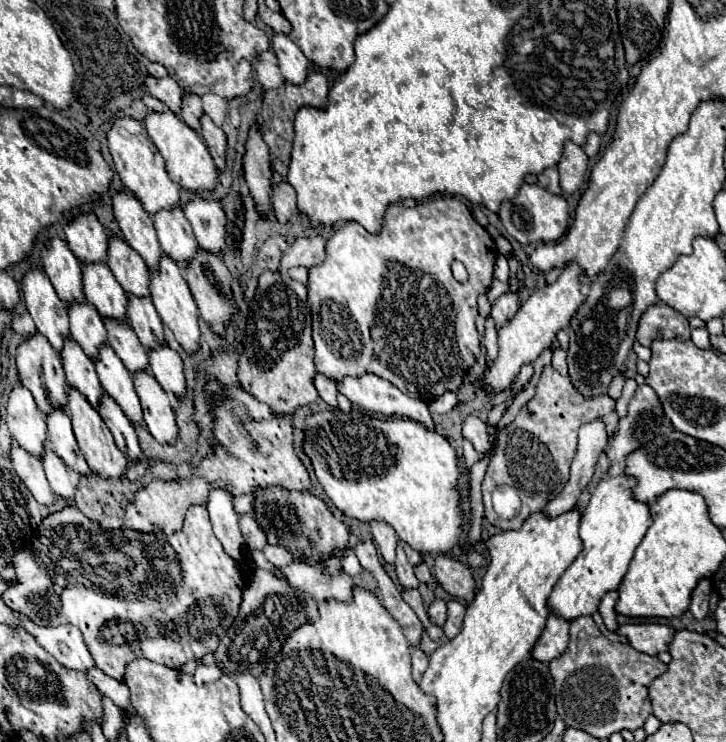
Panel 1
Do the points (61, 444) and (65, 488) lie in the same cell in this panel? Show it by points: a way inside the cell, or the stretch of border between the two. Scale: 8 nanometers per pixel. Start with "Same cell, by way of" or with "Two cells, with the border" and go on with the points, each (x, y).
Two cells, with the border (46, 446), (51, 447), (61, 457), (62, 462), (65, 462), (66, 466), (69, 466), (79, 475)

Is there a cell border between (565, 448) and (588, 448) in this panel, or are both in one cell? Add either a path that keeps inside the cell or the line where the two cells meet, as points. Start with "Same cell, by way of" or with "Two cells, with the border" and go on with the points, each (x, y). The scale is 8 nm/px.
Two cells, with the border (564, 488), (570, 479), (571, 463), (577, 452), (578, 434), (581, 427), (591, 423), (591, 421), (601, 420), (605, 424), (608, 438)

